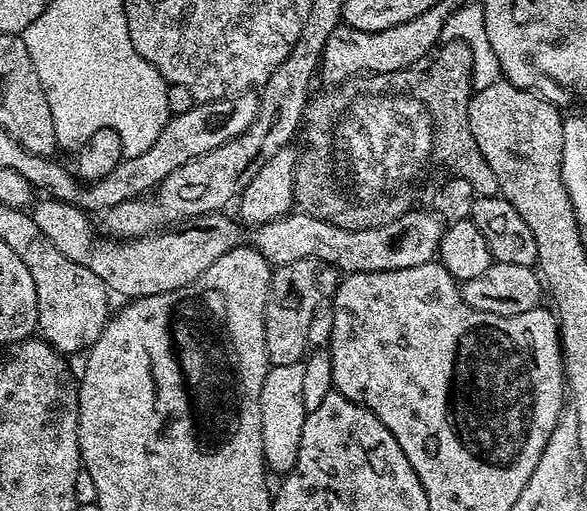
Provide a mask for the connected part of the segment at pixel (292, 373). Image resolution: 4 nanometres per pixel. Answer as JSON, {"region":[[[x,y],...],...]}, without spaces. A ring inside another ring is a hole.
{"region":[[[303,363],[292,365],[271,365],[262,382],[260,409],[262,410],[262,446],[264,463],[273,473],[287,474],[298,458],[302,442],[302,426],[305,411],[302,394]]]}

